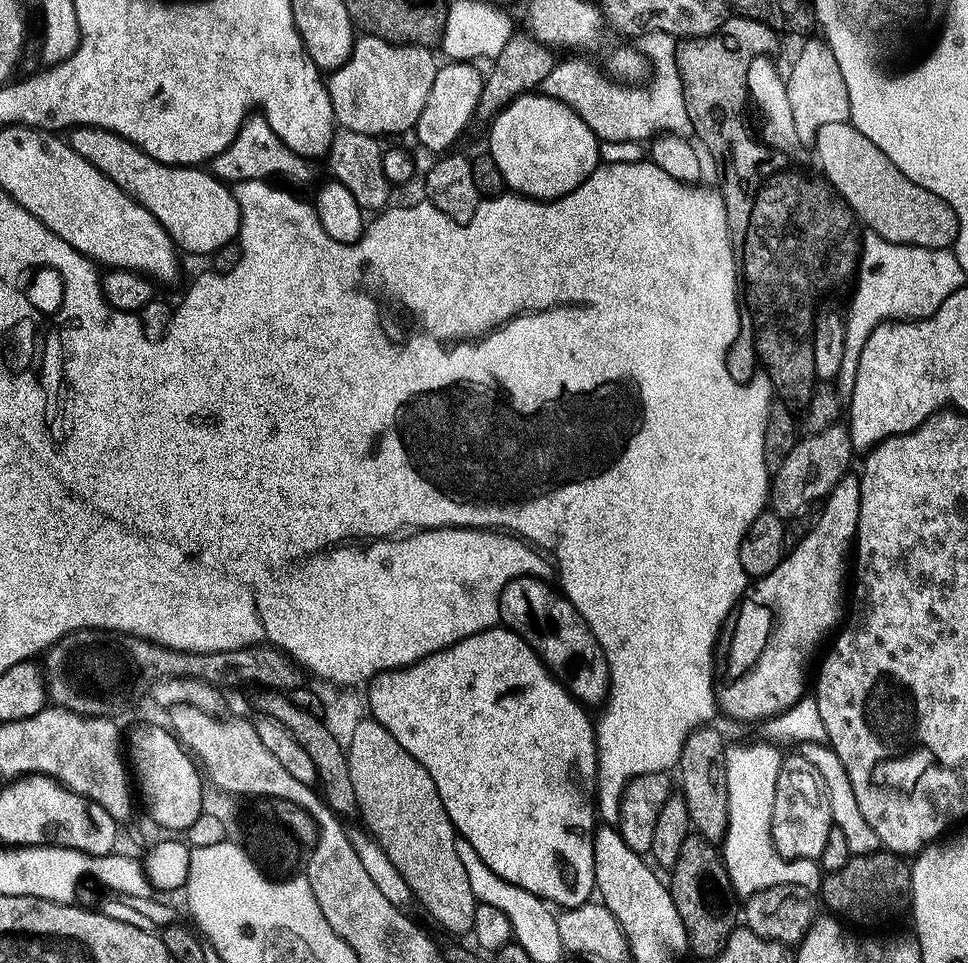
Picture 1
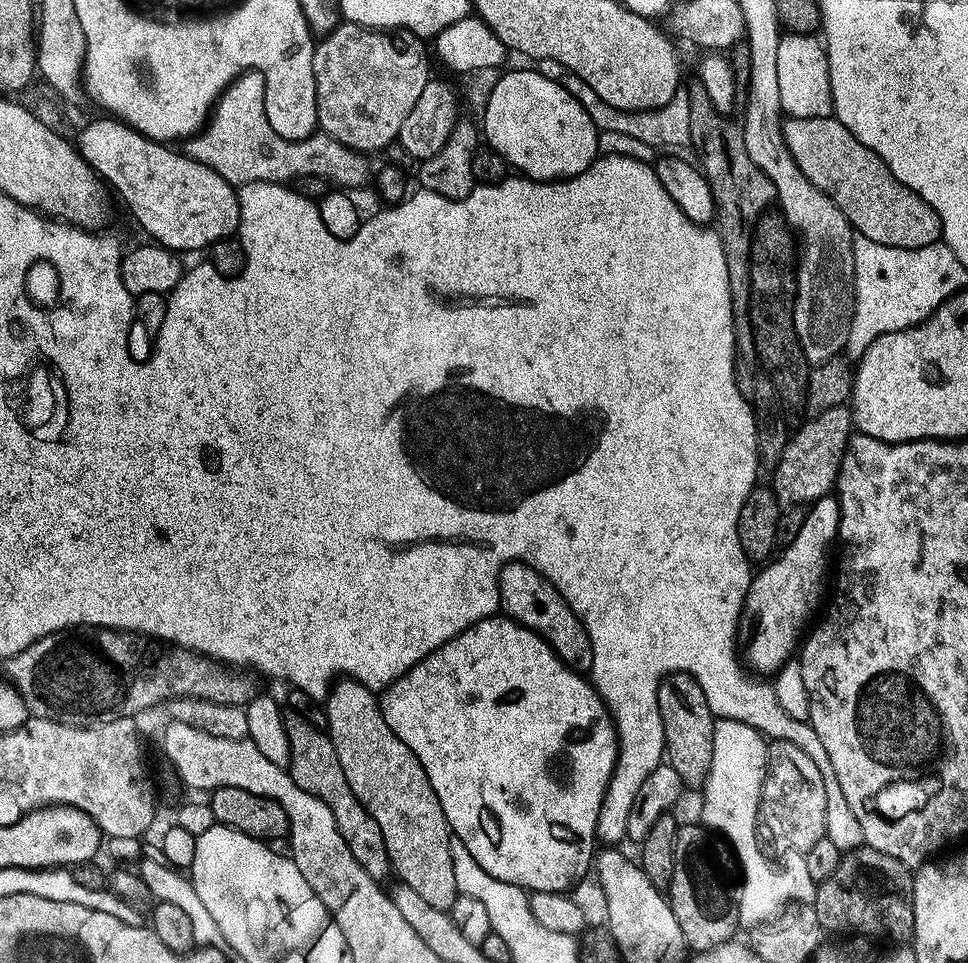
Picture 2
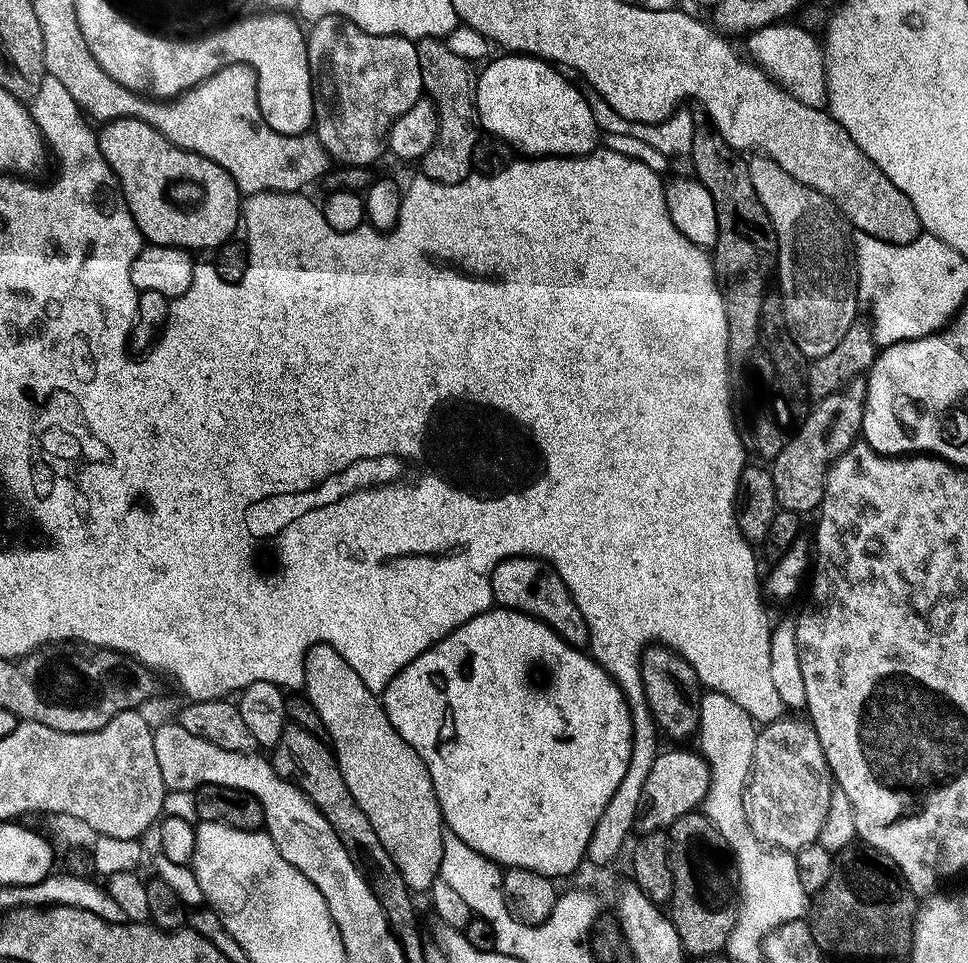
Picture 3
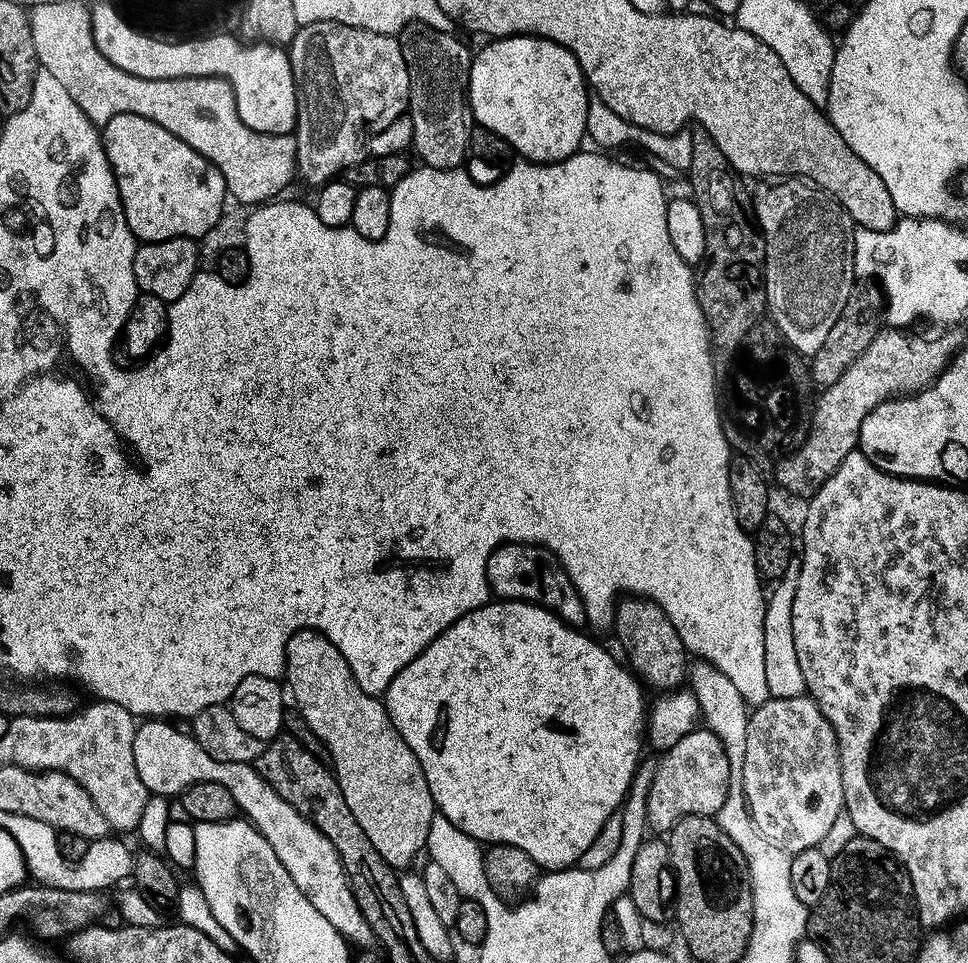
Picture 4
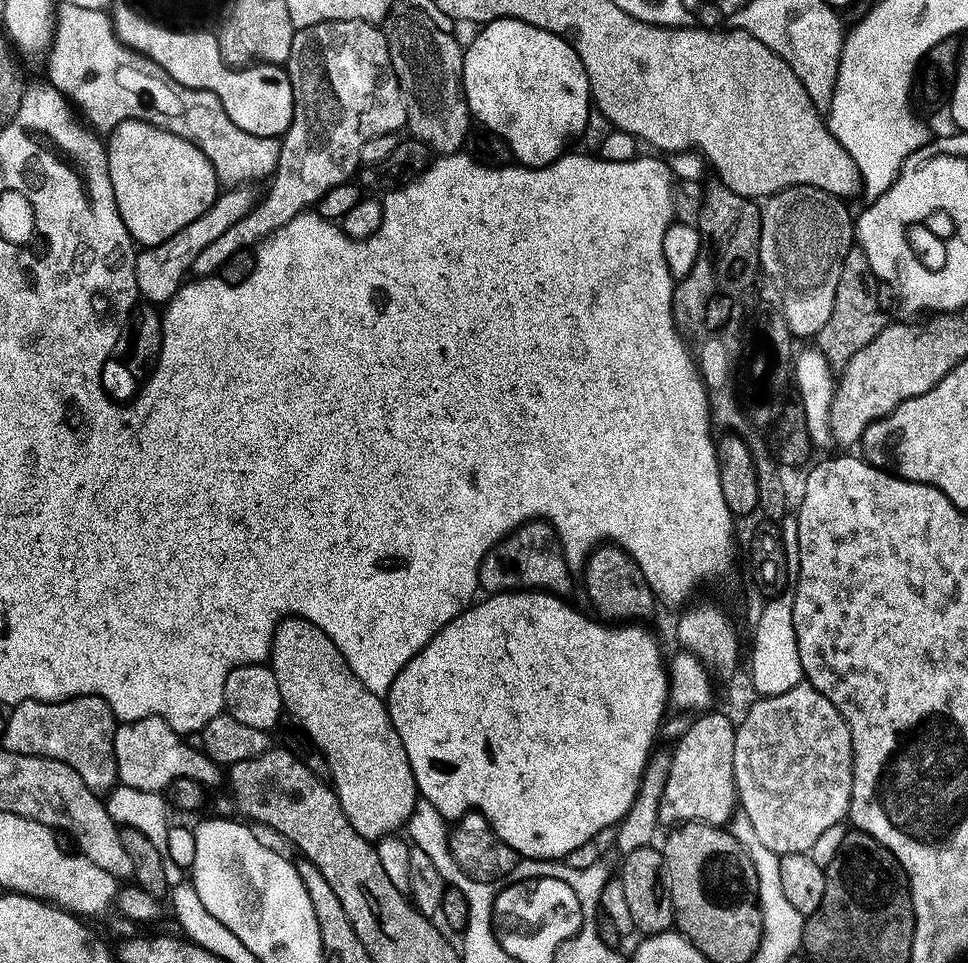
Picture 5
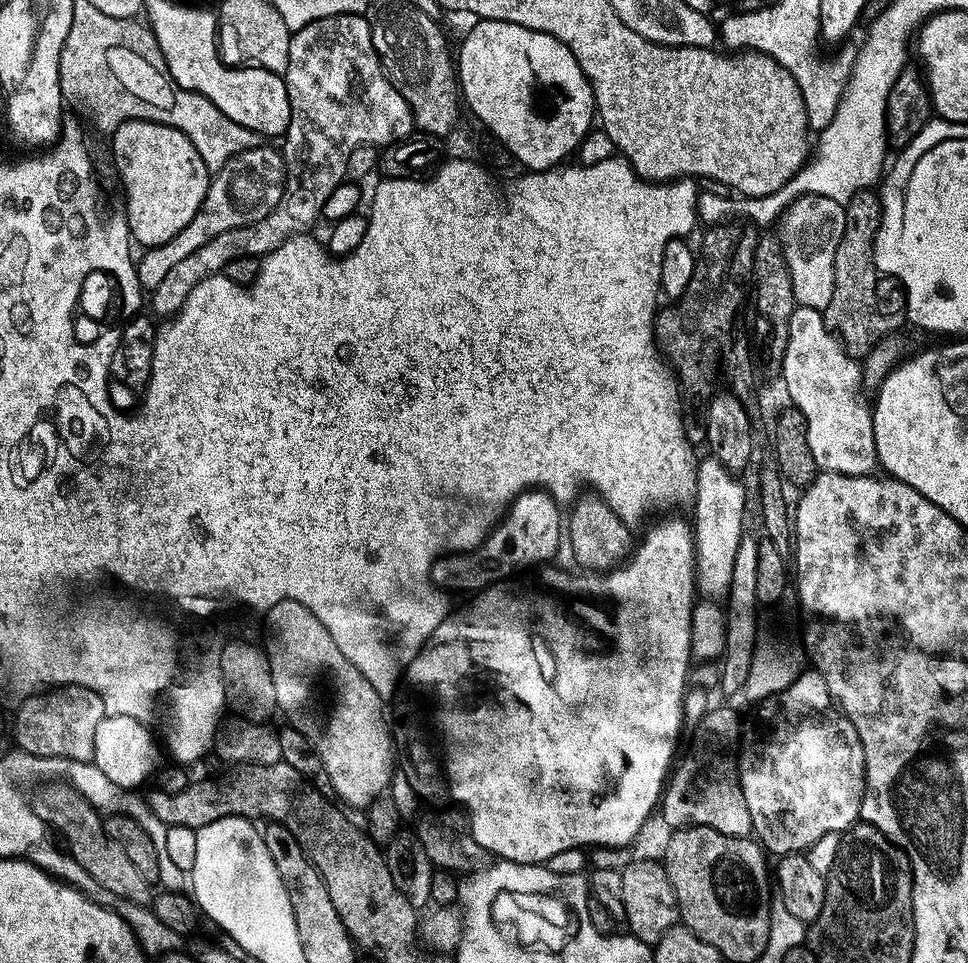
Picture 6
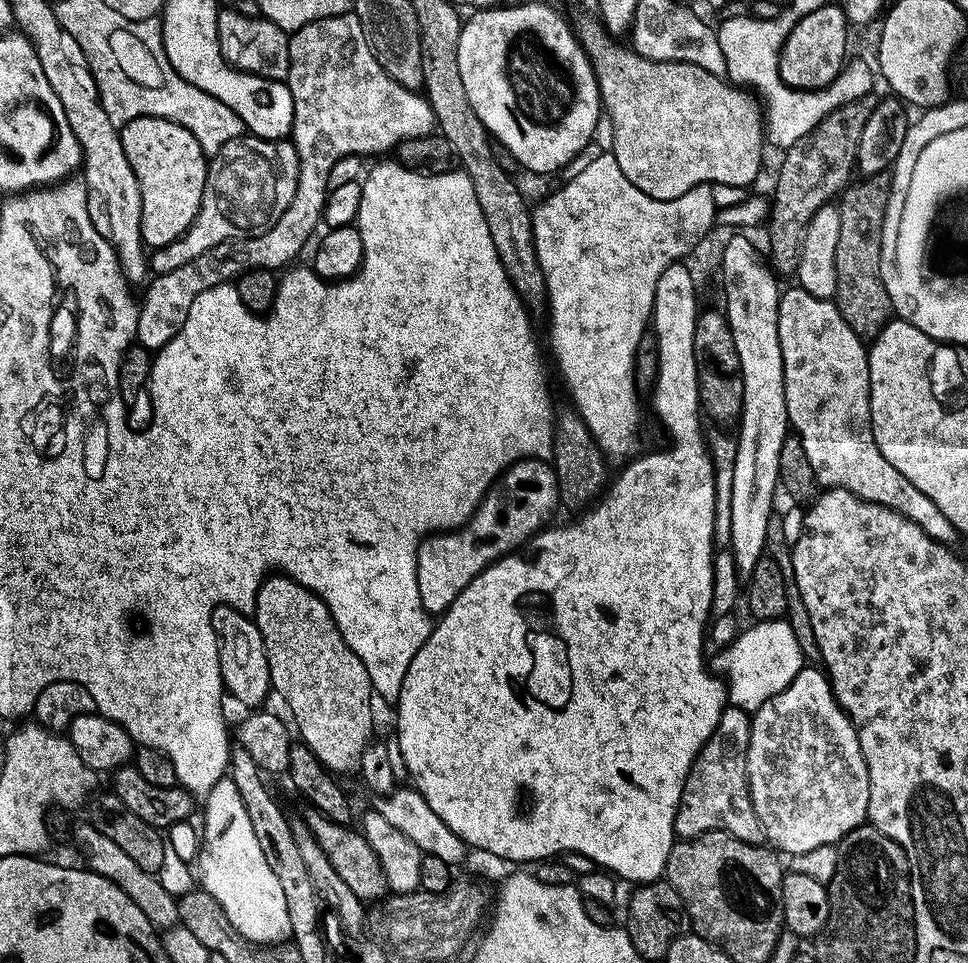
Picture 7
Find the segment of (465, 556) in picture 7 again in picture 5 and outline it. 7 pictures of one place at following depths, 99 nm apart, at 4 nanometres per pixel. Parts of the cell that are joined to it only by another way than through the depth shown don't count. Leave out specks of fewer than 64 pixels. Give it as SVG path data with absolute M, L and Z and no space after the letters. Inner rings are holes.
M530 520L508 533L484 555L484 561L480 563L480 588L488 594L519 588L543 590L564 598L572 588L571 575L556 529L546 520Z

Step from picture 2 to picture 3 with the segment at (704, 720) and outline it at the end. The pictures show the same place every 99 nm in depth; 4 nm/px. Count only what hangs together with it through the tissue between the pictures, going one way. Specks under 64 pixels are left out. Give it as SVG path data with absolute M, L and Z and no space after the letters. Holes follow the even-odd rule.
M653 643L644 649L640 655L640 673L644 697L652 718L661 733L664 732L672 742L680 742L683 736L688 736L697 731L700 726L700 706L698 693L702 685L696 671L686 662L675 648L666 648L663 644ZM697 691L697 692L696 692Z

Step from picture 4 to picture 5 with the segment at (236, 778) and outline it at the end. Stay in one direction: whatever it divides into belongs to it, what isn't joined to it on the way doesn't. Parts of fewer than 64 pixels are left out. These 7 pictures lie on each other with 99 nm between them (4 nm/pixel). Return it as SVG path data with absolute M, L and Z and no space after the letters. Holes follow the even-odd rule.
M160 716L121 723L114 734L116 775L125 789L140 794L160 794L178 778L194 778L199 784L211 786L218 766L199 747L191 748L181 733L175 732Z

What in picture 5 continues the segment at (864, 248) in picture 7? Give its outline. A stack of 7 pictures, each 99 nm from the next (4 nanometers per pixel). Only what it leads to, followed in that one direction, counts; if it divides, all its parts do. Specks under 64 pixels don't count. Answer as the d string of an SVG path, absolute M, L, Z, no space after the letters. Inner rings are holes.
M854 246L843 259L834 310L831 312L829 321L816 335L816 347L835 371L843 371L851 358L854 358L862 347L869 345L888 323L888 317L880 302L878 286L880 286L879 279L870 266L865 252L858 246Z

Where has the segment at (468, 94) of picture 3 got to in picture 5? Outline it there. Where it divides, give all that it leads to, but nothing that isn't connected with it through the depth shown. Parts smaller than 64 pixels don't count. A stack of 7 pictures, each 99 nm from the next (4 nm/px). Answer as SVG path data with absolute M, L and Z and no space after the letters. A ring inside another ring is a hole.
M400 2L393 3L392 9L389 10L388 15L384 17L382 21L382 31L386 42L388 43L388 49L392 57L392 69L394 74L398 78L400 83L400 93L404 95L404 109L408 115L406 121L406 128L409 132L411 139L421 140L427 148L429 148L433 153L436 154L451 154L453 152L459 152L465 146L464 139L468 136L468 120L470 121L470 113L468 110L468 99L464 96L464 48L462 44L459 44L455 40L455 35L452 32L447 32L446 30L438 30L438 26L434 26L434 22L430 22L430 18L422 10L418 10L410 2Z

